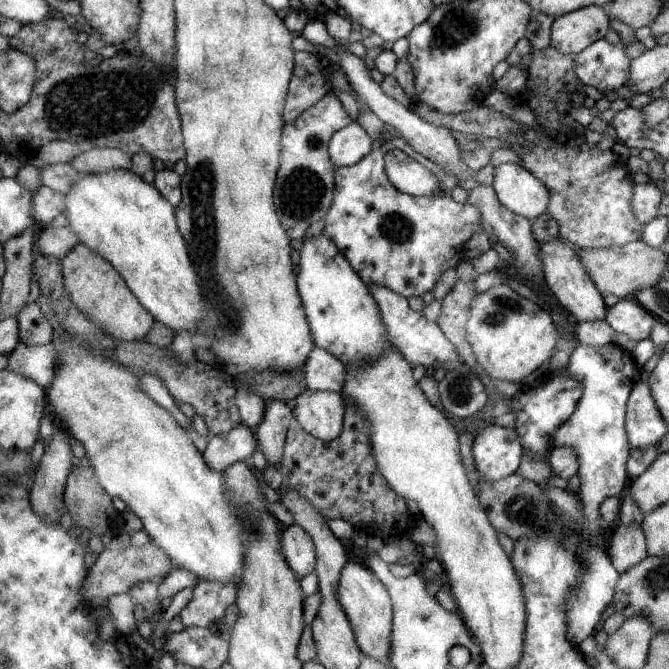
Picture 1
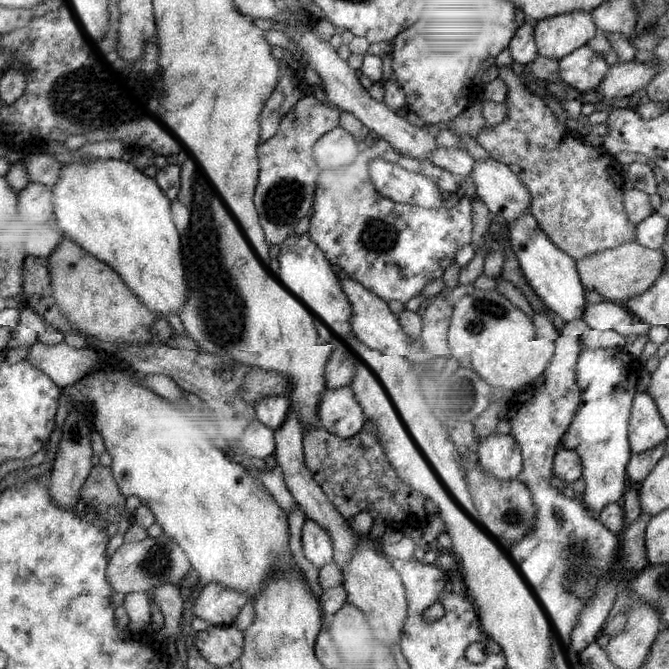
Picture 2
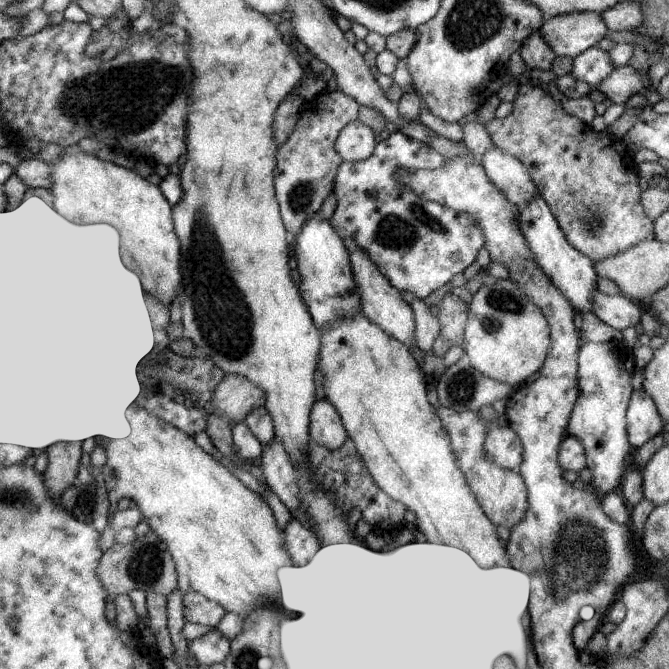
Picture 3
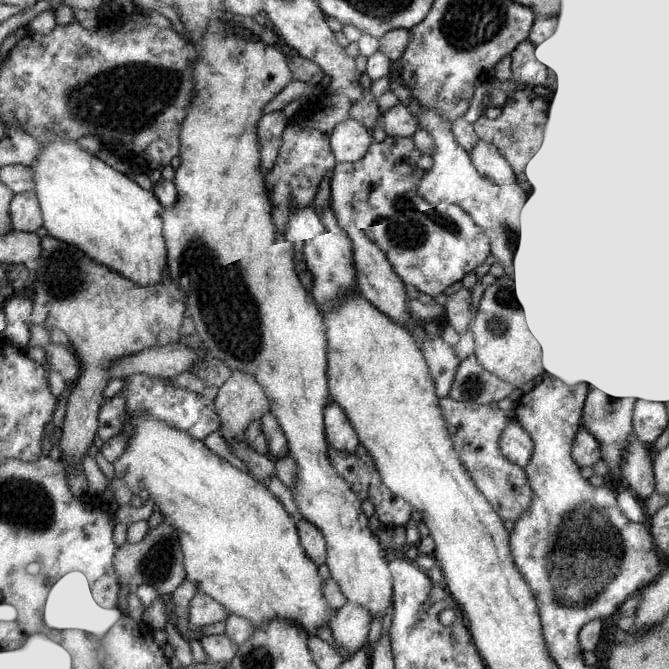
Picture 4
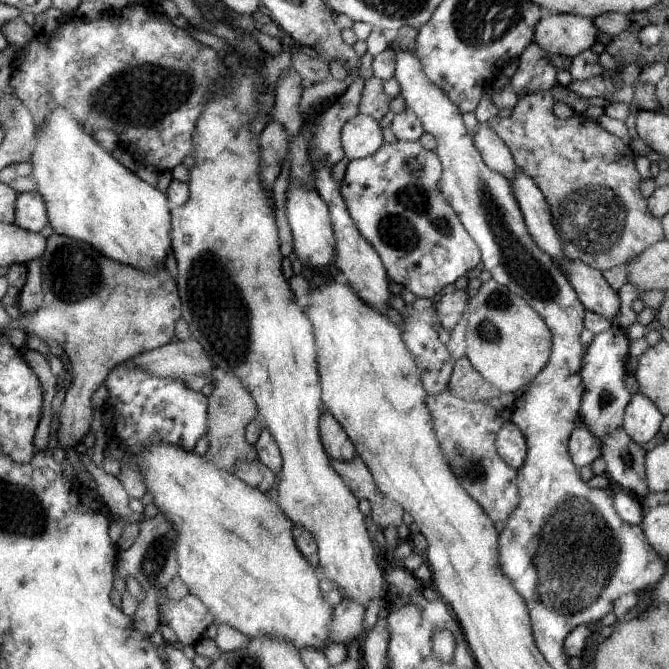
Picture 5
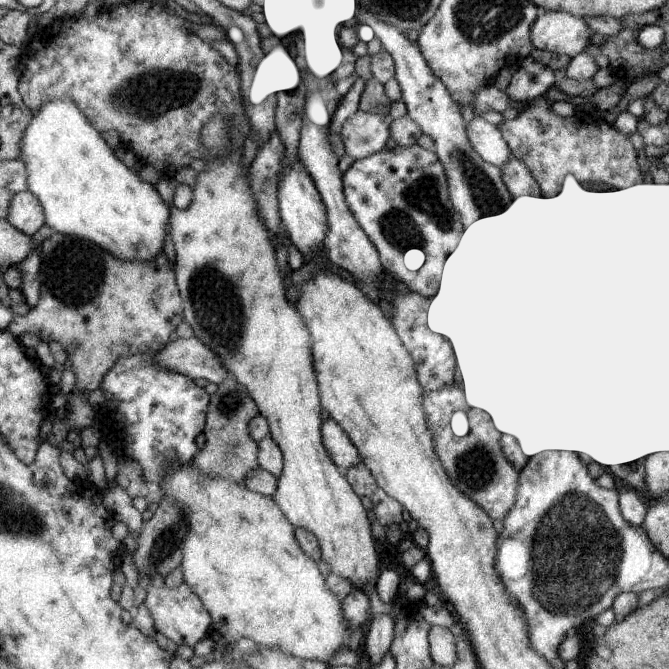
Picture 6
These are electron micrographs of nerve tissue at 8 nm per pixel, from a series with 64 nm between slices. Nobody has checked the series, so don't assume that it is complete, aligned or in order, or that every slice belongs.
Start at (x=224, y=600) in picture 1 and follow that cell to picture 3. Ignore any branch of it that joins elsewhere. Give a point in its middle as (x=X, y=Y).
(x=198, y=610)

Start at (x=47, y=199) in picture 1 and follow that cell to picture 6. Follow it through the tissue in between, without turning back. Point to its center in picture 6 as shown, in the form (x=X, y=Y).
(x=26, y=214)

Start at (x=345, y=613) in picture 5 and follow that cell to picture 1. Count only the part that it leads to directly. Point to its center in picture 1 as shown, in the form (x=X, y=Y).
(x=338, y=653)

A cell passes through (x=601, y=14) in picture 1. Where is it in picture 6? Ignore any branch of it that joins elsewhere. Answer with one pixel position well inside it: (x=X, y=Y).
(x=556, y=33)

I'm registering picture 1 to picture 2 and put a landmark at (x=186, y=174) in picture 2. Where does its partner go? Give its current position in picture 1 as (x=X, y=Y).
(x=185, y=182)

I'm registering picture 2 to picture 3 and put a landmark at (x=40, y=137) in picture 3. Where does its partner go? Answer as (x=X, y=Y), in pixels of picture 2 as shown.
(x=38, y=131)

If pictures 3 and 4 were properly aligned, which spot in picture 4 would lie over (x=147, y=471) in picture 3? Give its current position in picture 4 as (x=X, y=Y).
(x=156, y=469)

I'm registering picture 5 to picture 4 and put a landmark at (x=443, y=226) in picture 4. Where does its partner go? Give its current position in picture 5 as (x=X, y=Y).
(x=434, y=228)

